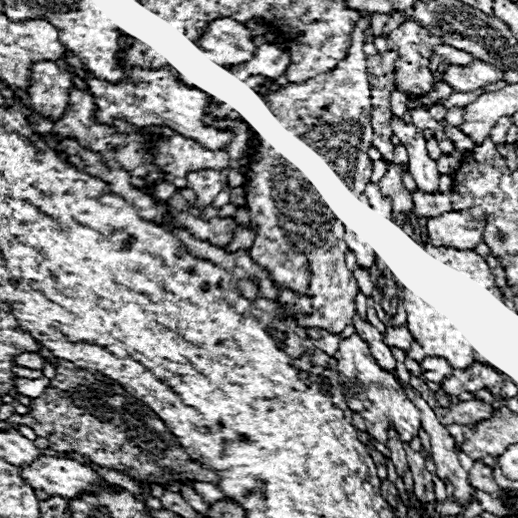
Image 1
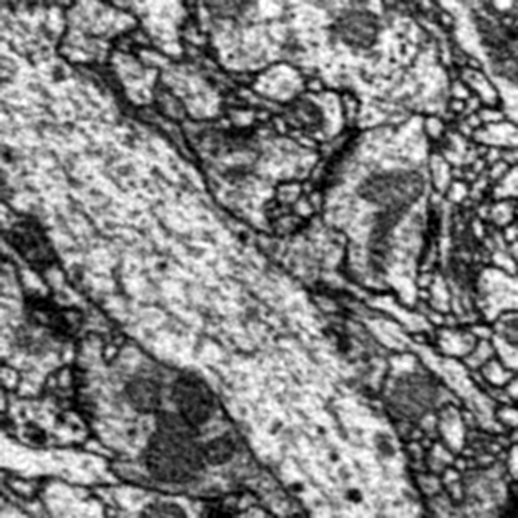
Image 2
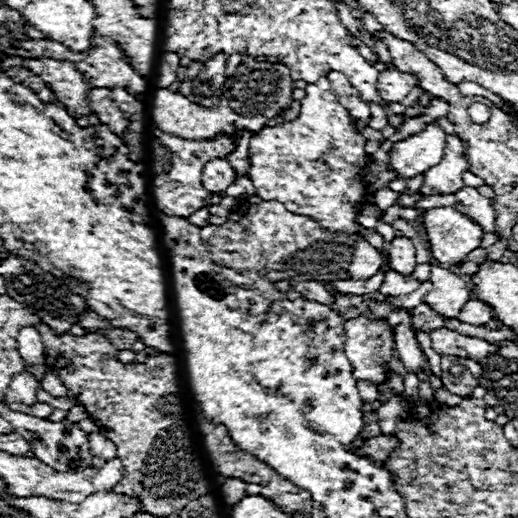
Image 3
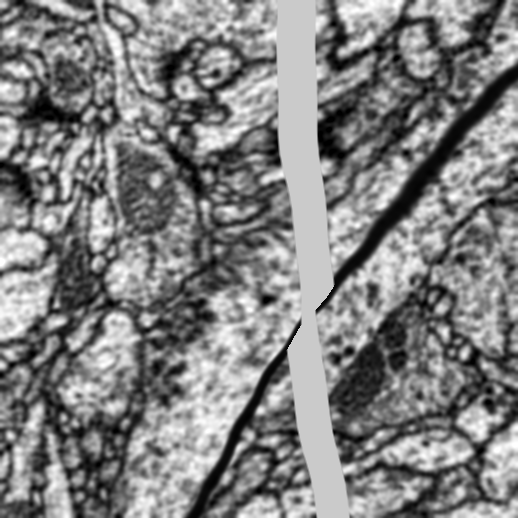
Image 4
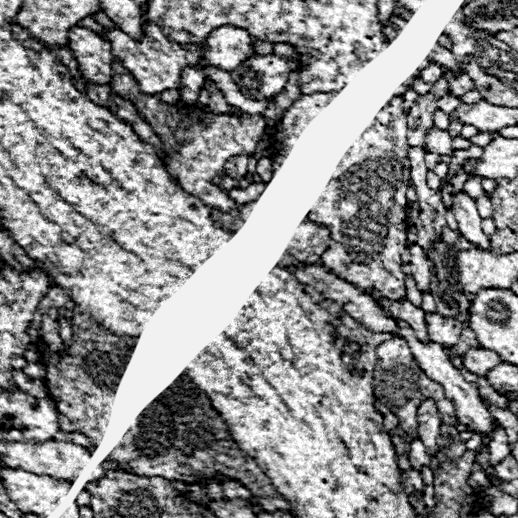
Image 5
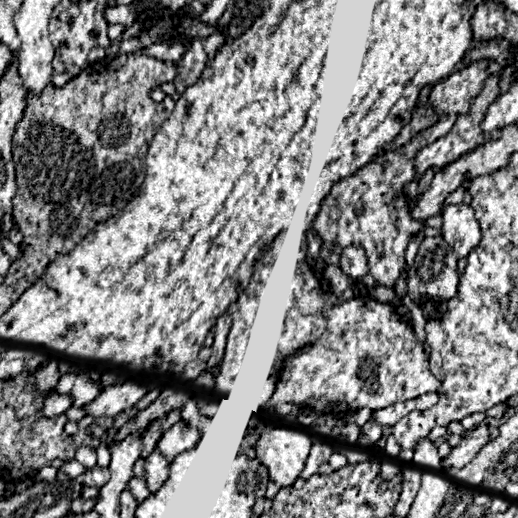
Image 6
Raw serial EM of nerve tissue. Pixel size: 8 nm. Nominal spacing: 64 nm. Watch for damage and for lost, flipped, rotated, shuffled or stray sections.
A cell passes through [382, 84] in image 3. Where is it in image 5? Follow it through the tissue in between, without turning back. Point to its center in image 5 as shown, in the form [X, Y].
[489, 118]

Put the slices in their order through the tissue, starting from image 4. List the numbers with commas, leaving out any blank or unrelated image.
4, 1, 5, 2, 6, 3

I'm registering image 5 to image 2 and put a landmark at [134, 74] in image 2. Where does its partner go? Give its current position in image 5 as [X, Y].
[88, 48]

